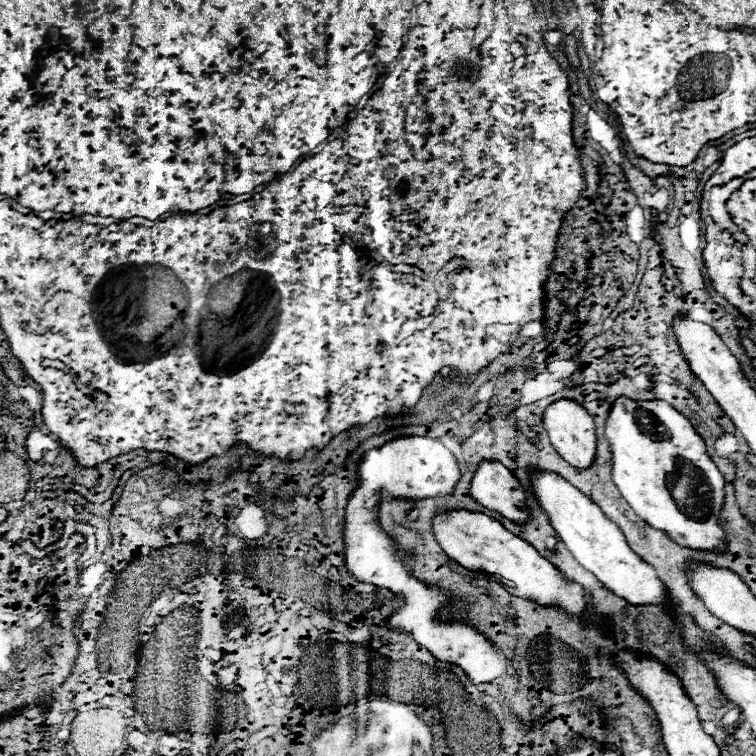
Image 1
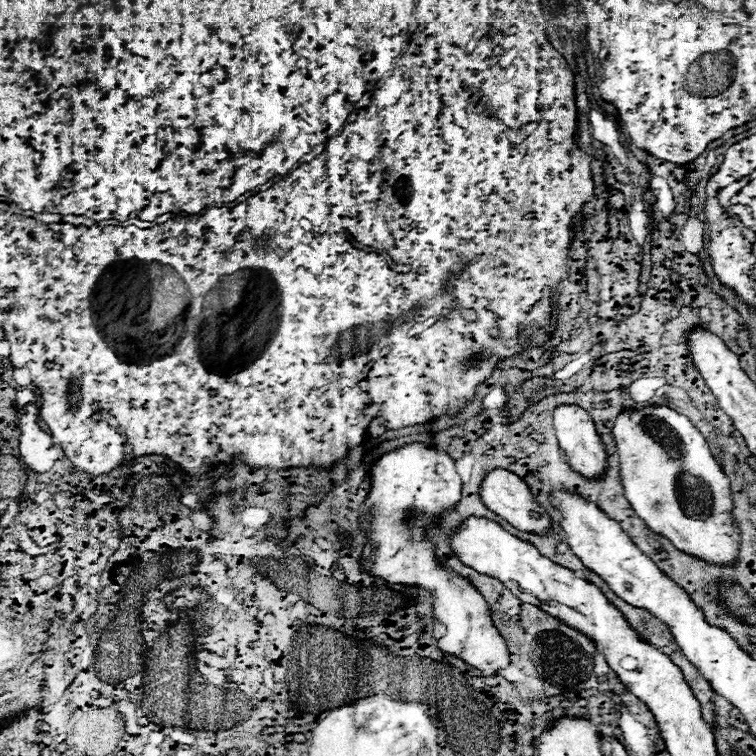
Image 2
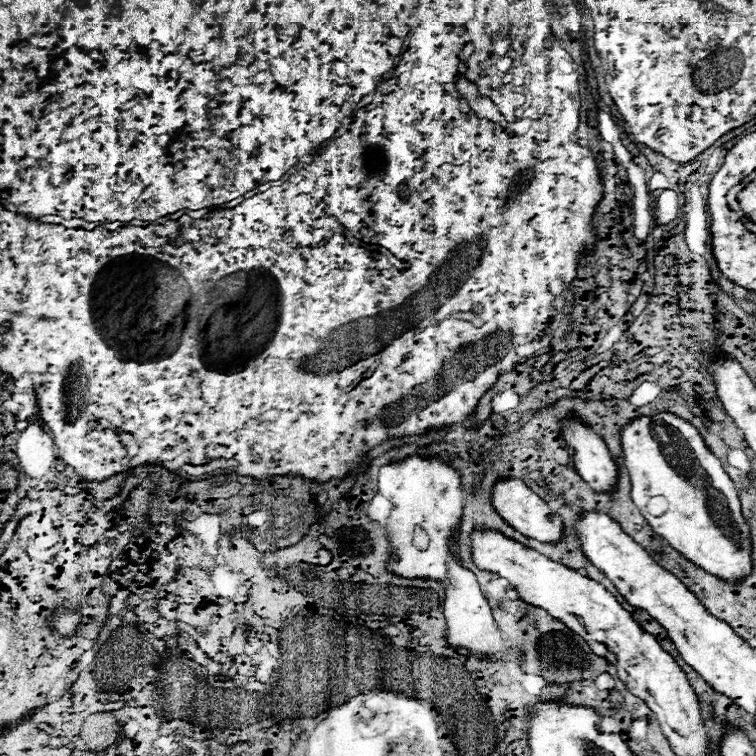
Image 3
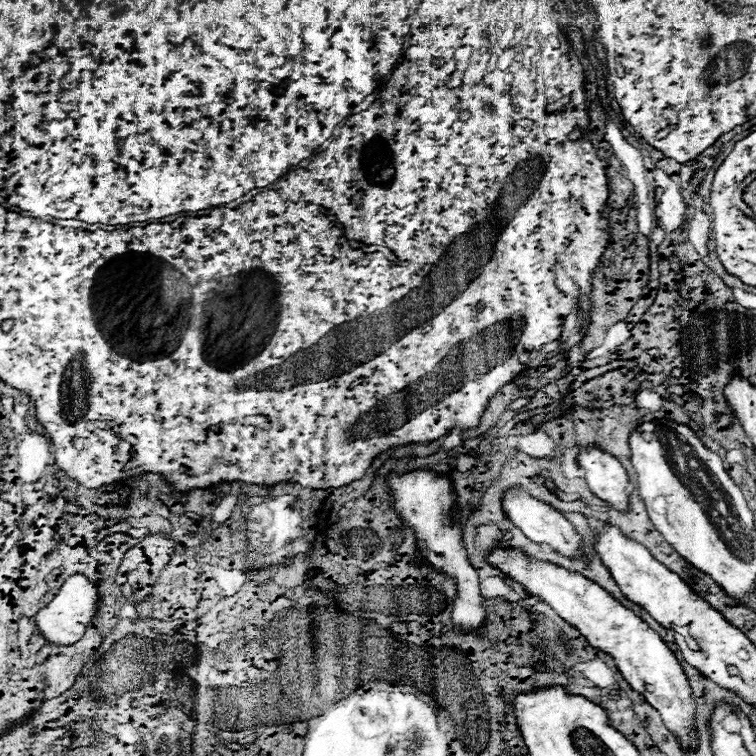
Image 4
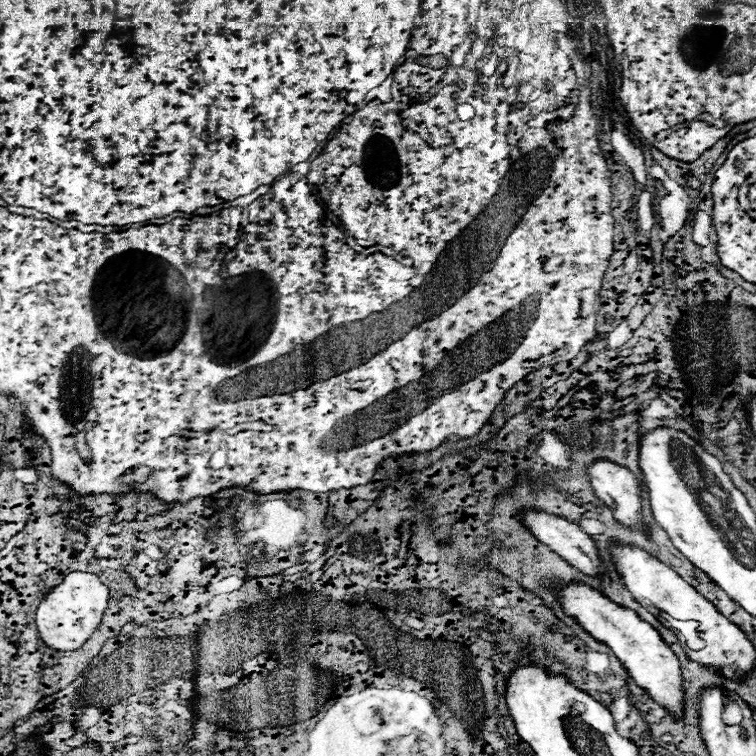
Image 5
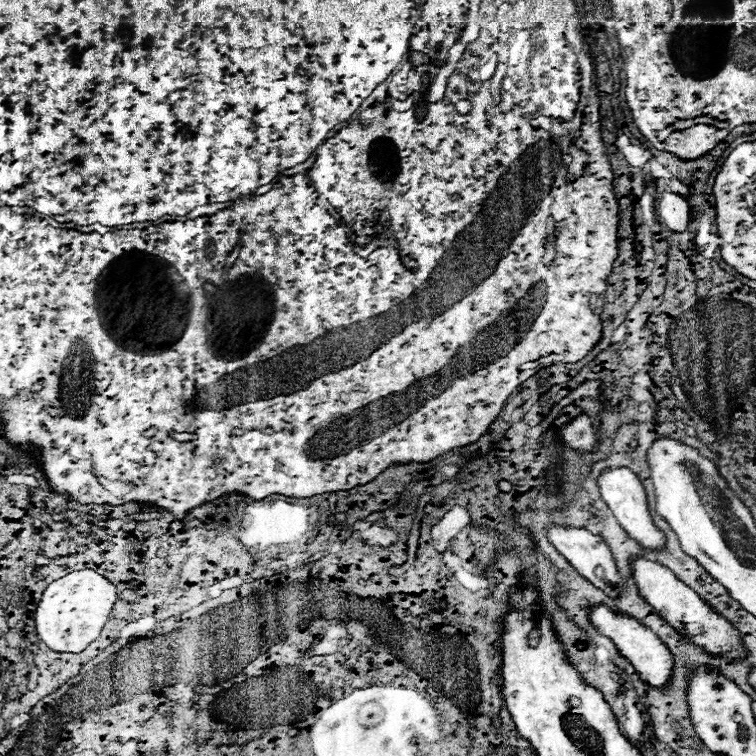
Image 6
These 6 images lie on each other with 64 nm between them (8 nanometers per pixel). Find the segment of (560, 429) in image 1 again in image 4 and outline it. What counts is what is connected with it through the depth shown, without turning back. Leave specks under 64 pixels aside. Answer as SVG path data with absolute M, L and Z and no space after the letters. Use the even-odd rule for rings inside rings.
M582 450L578 462L586 470L586 482L590 490L600 500L608 502L616 510L628 510L628 474L614 456L602 450Z

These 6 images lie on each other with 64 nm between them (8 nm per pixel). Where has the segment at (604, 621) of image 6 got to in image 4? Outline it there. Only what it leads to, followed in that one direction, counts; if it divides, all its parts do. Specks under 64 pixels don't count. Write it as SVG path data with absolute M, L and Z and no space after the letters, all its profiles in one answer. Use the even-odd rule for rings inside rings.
M498 548L490 554L488 562L498 566L516 582L520 582L526 592L532 594L532 598L548 602L556 610L556 614L560 614L568 624L576 626L594 648L608 652L614 658L620 674L630 682L630 686L660 712L666 728L678 734L682 744L696 744L694 700L684 670L674 652L642 618L638 618L632 610L624 608L616 598L606 594L602 586L590 582L582 574L568 572L554 564L538 562L520 554L516 548Z

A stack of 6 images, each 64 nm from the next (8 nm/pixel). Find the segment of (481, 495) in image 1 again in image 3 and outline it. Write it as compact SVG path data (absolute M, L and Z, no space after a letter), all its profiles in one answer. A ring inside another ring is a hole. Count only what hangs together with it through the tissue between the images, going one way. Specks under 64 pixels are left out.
M508 478L504 482L498 482L492 488L492 504L496 508L496 512L510 524L514 526L518 532L522 532L528 538L540 540L540 542L560 542L564 536L564 522L558 514L552 512L552 508L540 498L536 496L522 480L518 478Z

